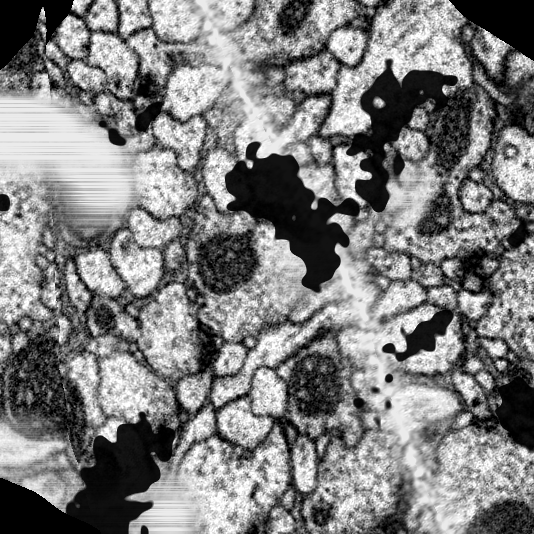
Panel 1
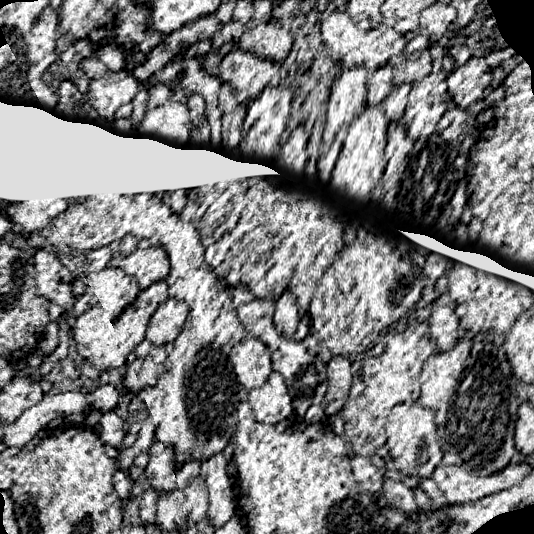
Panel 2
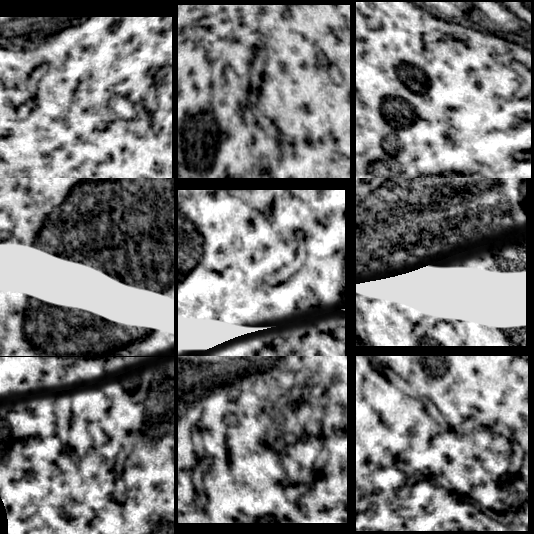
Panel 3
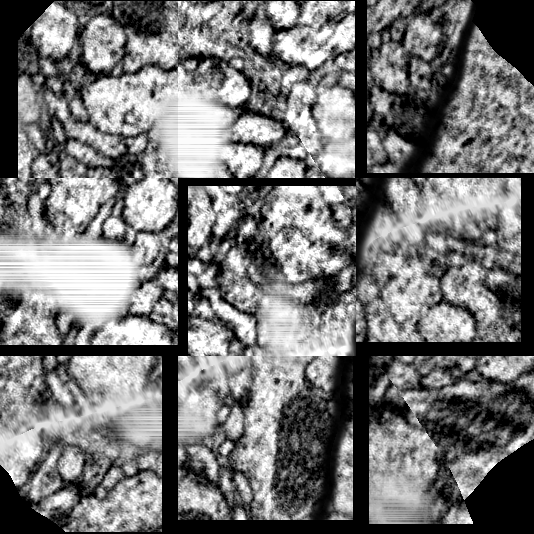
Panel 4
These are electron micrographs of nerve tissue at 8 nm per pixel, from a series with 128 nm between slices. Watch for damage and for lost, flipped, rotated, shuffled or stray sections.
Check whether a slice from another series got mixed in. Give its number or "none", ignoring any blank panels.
3

